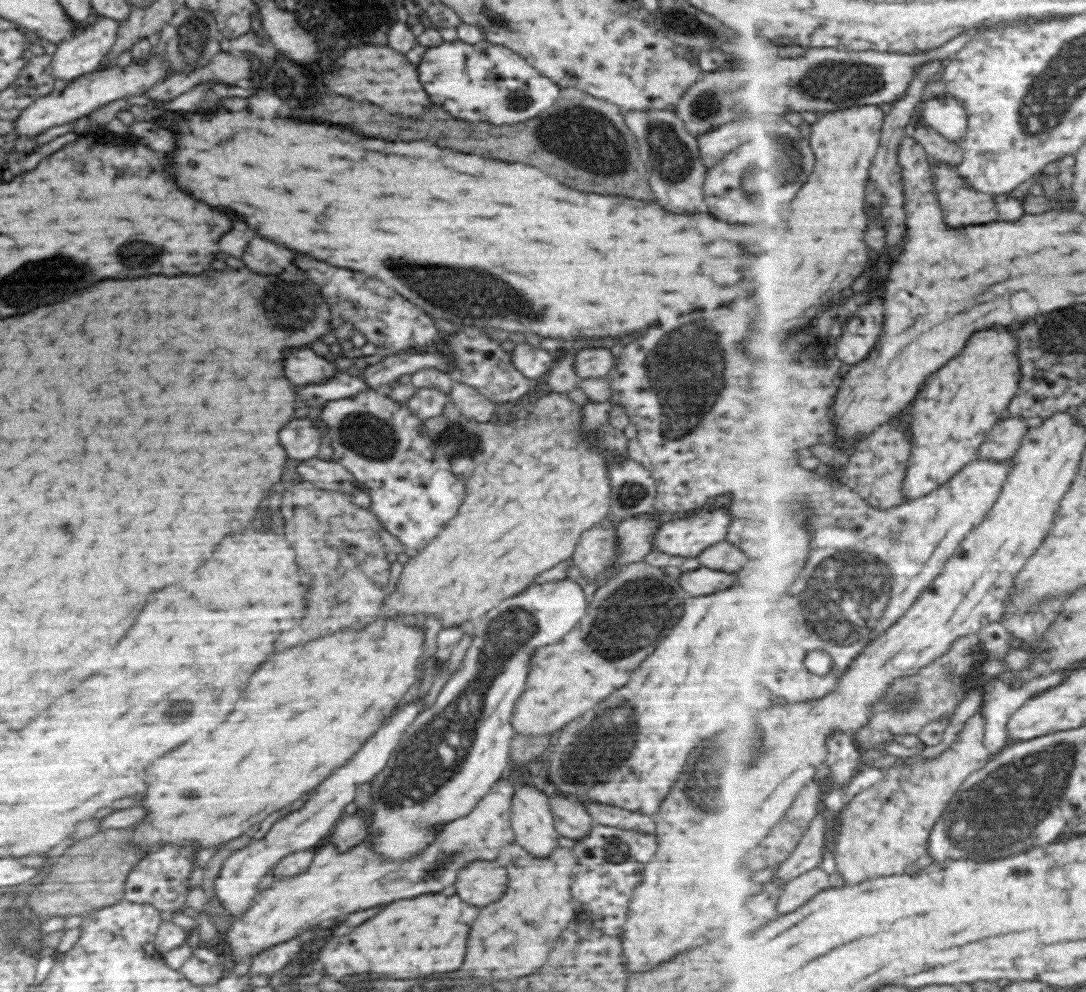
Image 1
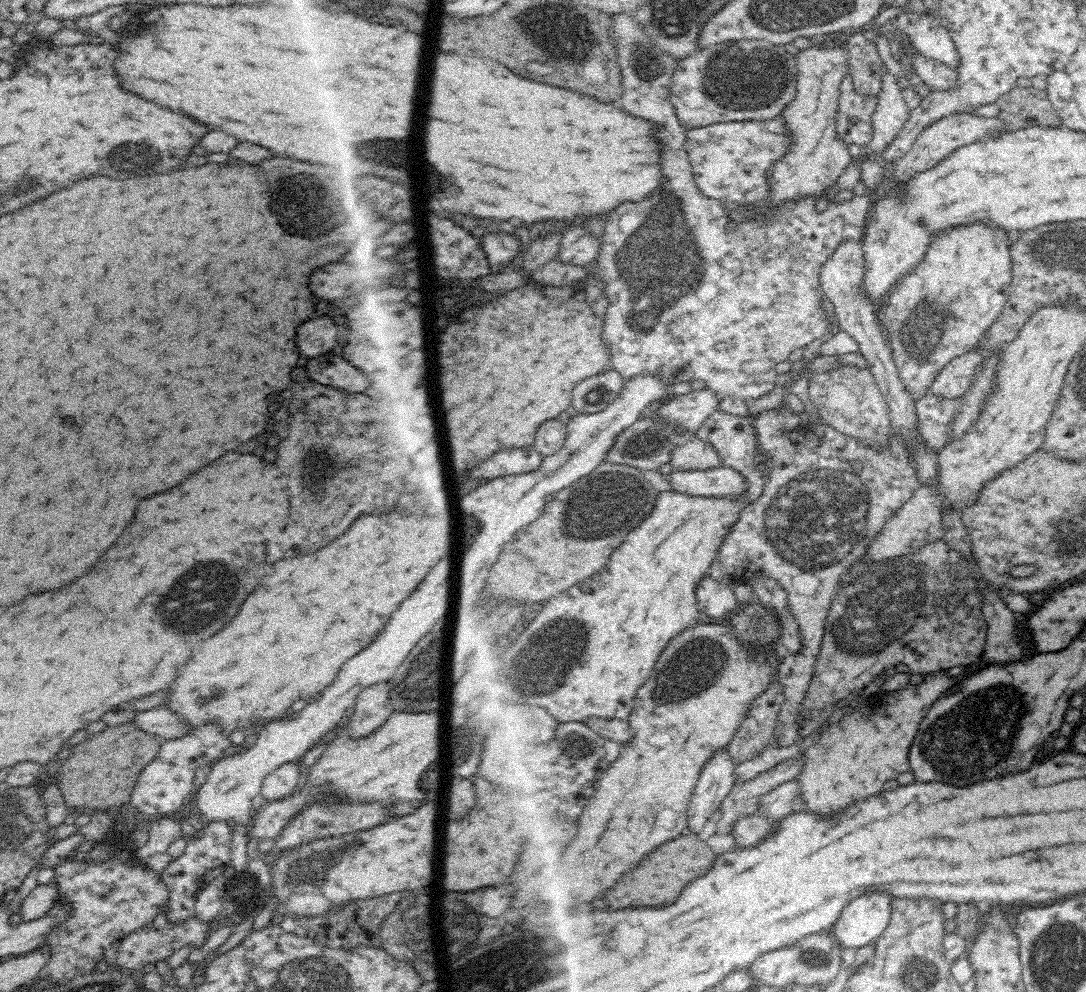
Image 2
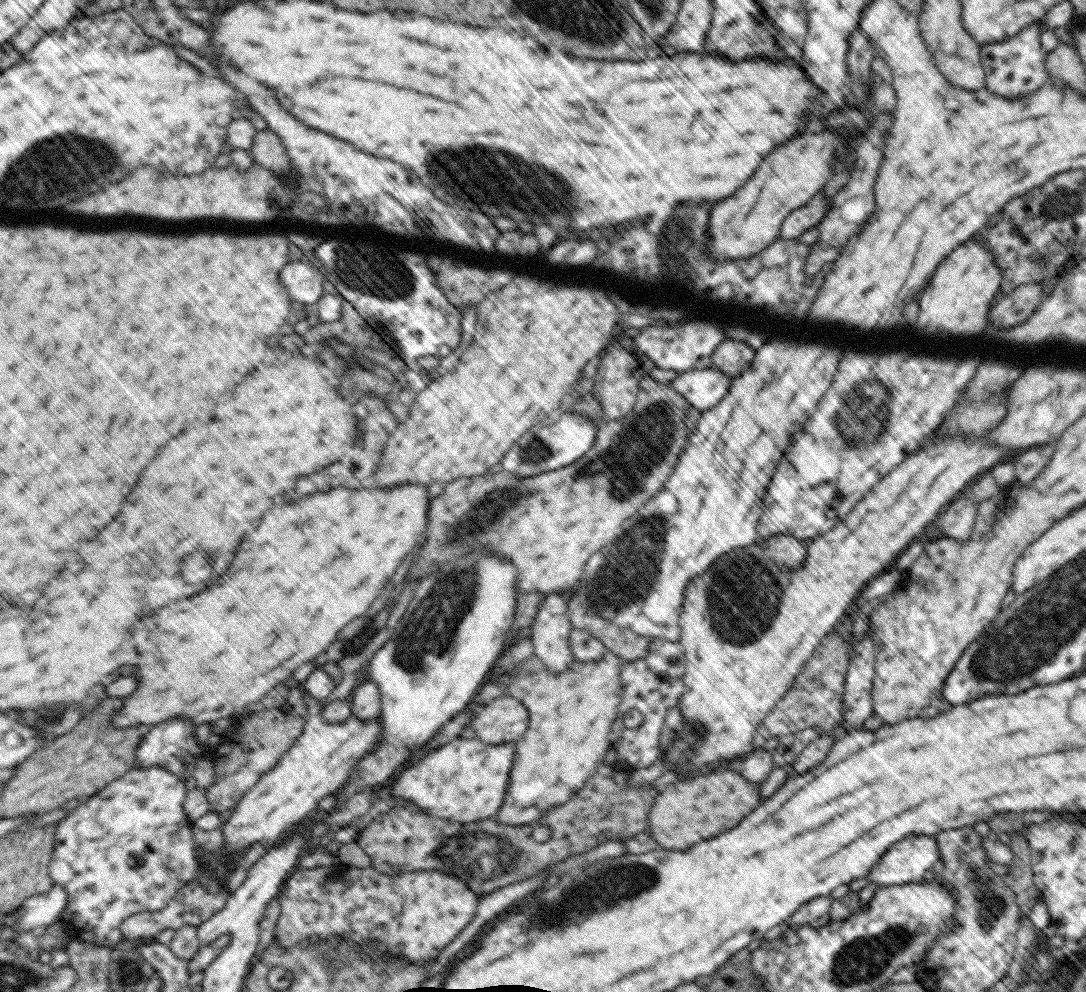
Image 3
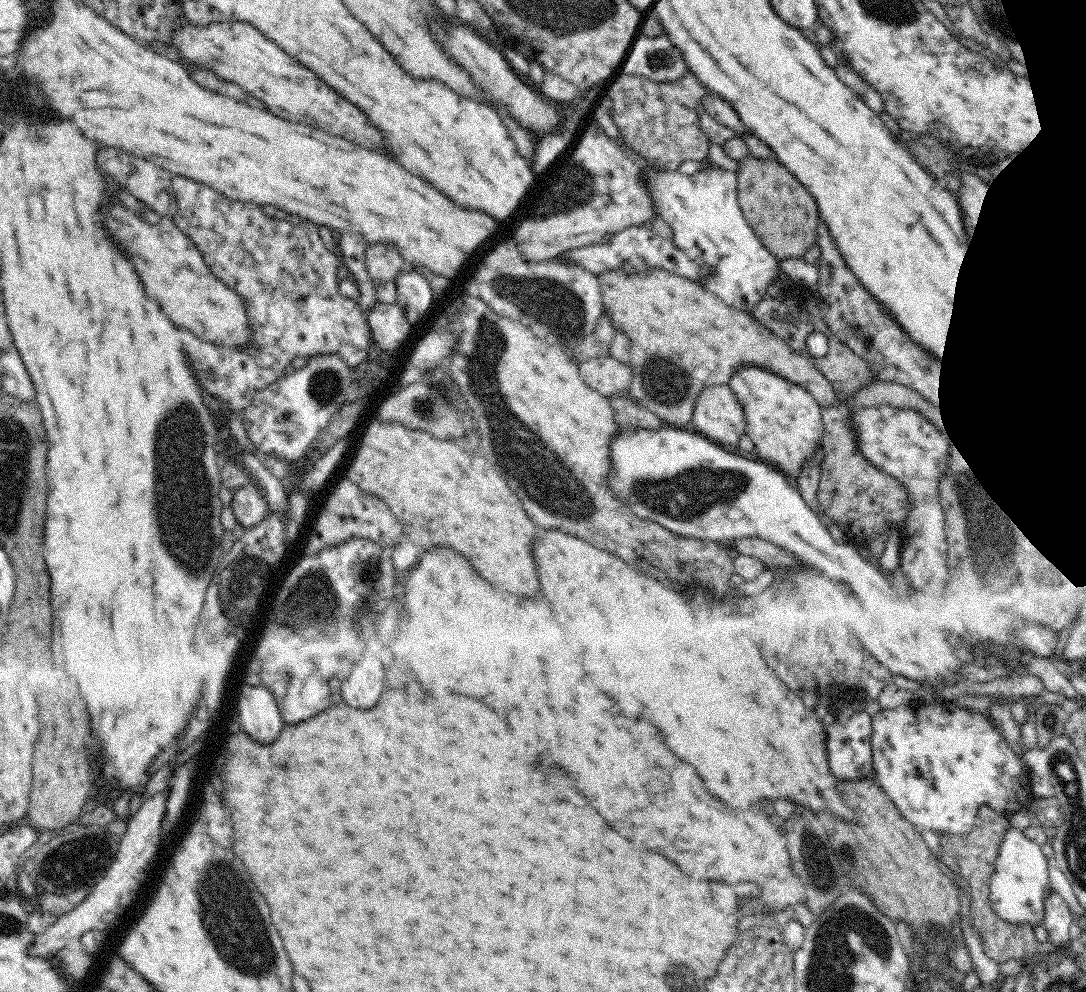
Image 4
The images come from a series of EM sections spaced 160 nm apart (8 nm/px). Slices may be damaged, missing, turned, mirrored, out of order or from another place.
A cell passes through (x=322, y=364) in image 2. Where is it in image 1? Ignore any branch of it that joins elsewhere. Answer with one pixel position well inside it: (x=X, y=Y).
(x=332, y=476)

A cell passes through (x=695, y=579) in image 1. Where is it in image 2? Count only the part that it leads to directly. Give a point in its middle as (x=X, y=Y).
(x=720, y=482)

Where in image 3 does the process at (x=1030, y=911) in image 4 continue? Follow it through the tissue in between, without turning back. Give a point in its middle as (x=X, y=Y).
(x=47, y=909)

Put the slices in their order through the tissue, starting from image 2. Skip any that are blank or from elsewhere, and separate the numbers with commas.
2, 1, 3, 4

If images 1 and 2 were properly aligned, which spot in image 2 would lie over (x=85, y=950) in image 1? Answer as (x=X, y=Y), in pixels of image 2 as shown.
(x=74, y=857)

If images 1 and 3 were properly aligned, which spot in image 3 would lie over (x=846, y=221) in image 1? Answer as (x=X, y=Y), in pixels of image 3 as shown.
(x=837, y=93)

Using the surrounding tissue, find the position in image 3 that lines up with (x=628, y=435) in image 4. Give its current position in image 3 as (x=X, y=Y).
(x=488, y=627)

